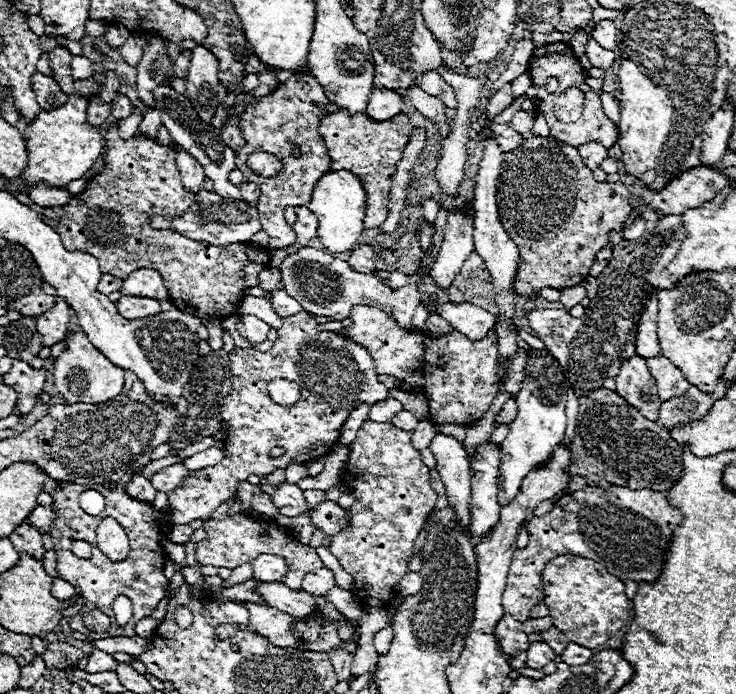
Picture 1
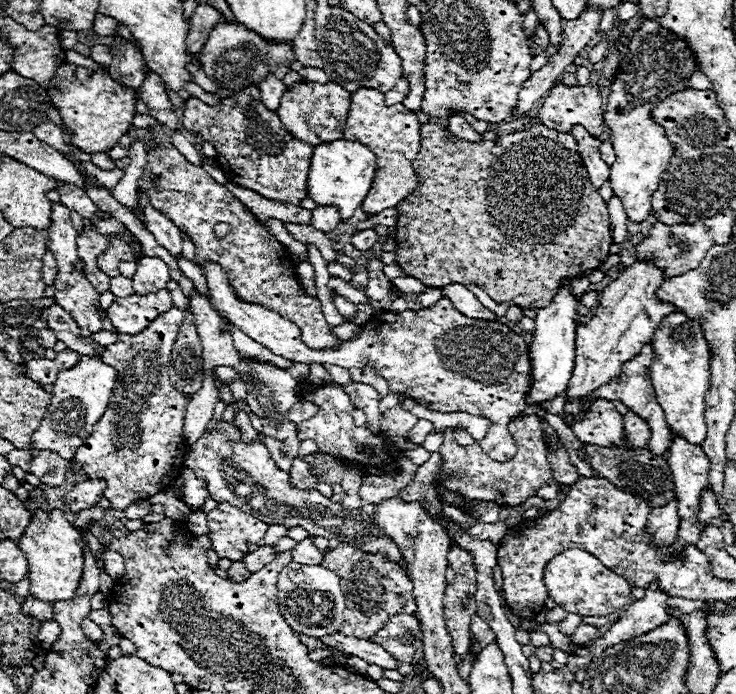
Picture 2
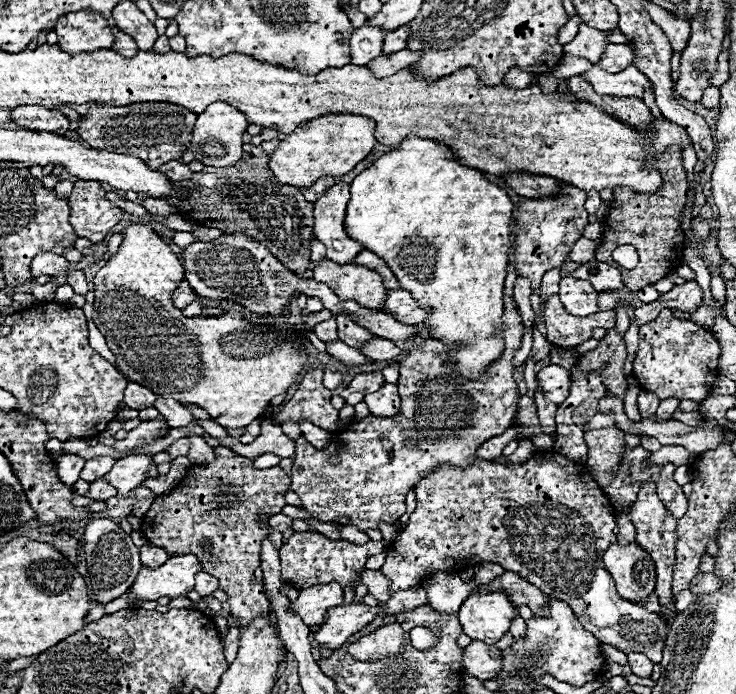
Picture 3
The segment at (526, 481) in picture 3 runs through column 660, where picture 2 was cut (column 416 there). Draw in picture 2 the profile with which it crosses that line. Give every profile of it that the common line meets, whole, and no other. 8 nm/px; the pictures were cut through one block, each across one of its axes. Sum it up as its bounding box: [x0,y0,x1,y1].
[370,614,424,662]

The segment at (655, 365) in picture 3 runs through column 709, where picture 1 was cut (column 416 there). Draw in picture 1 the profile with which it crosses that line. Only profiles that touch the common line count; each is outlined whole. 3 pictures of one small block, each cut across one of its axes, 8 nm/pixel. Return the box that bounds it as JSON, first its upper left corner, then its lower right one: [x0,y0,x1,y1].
[338,306,526,426]

